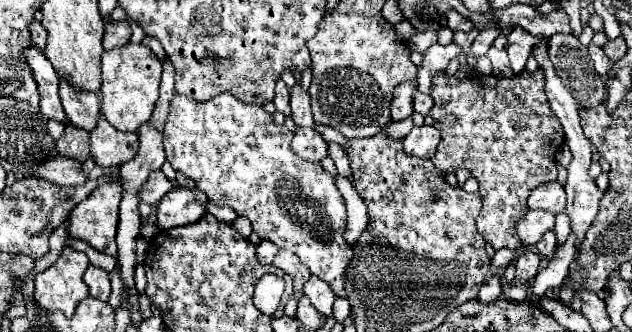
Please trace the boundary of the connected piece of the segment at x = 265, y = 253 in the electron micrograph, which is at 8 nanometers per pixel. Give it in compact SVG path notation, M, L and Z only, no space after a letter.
M262 240L256 246L256 250L258 250L258 262L262 262L262 264L272 264L276 254L278 254L278 248L272 242L268 242L268 240Z

